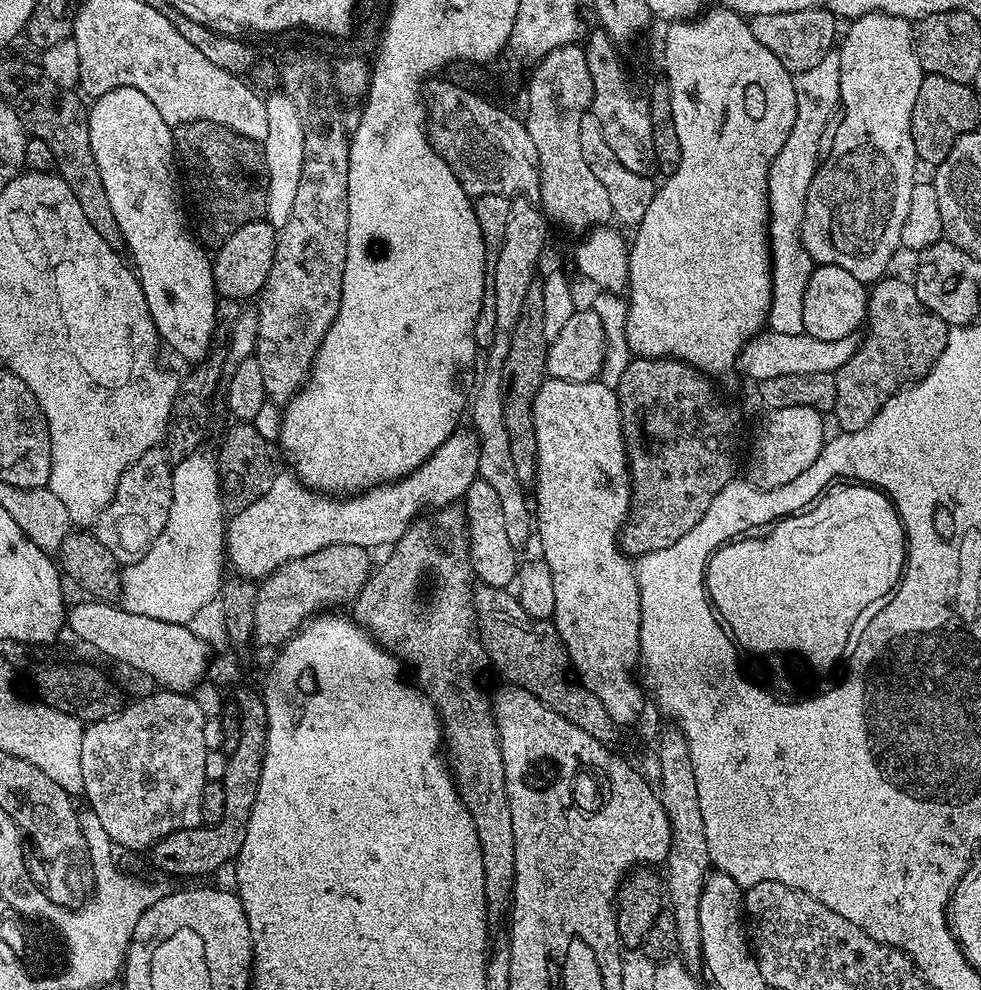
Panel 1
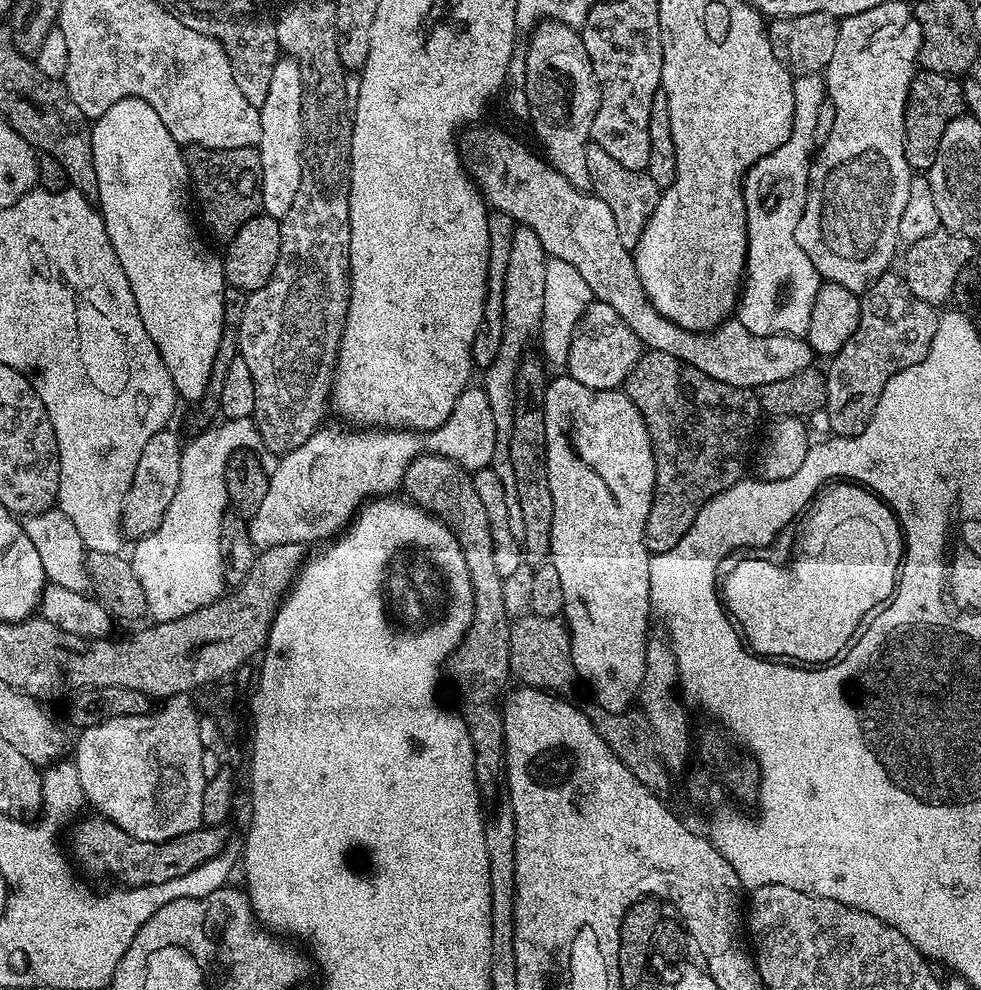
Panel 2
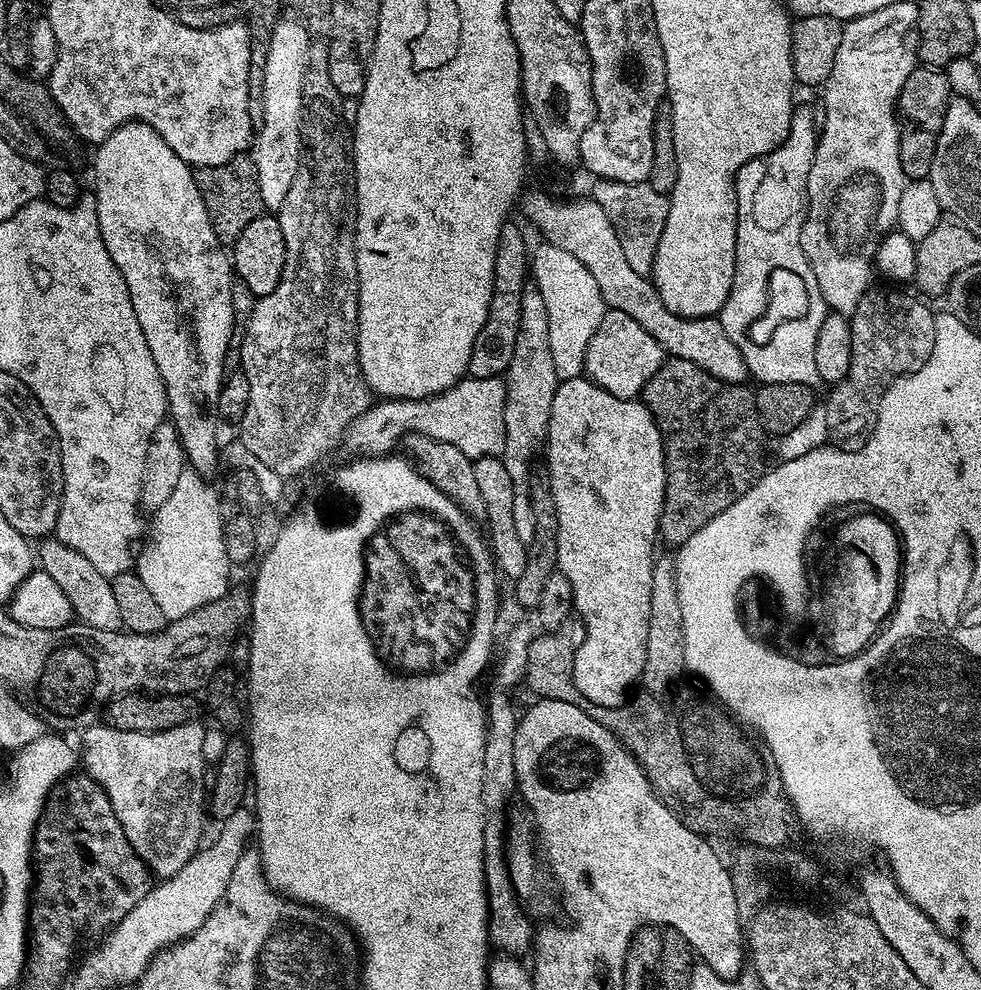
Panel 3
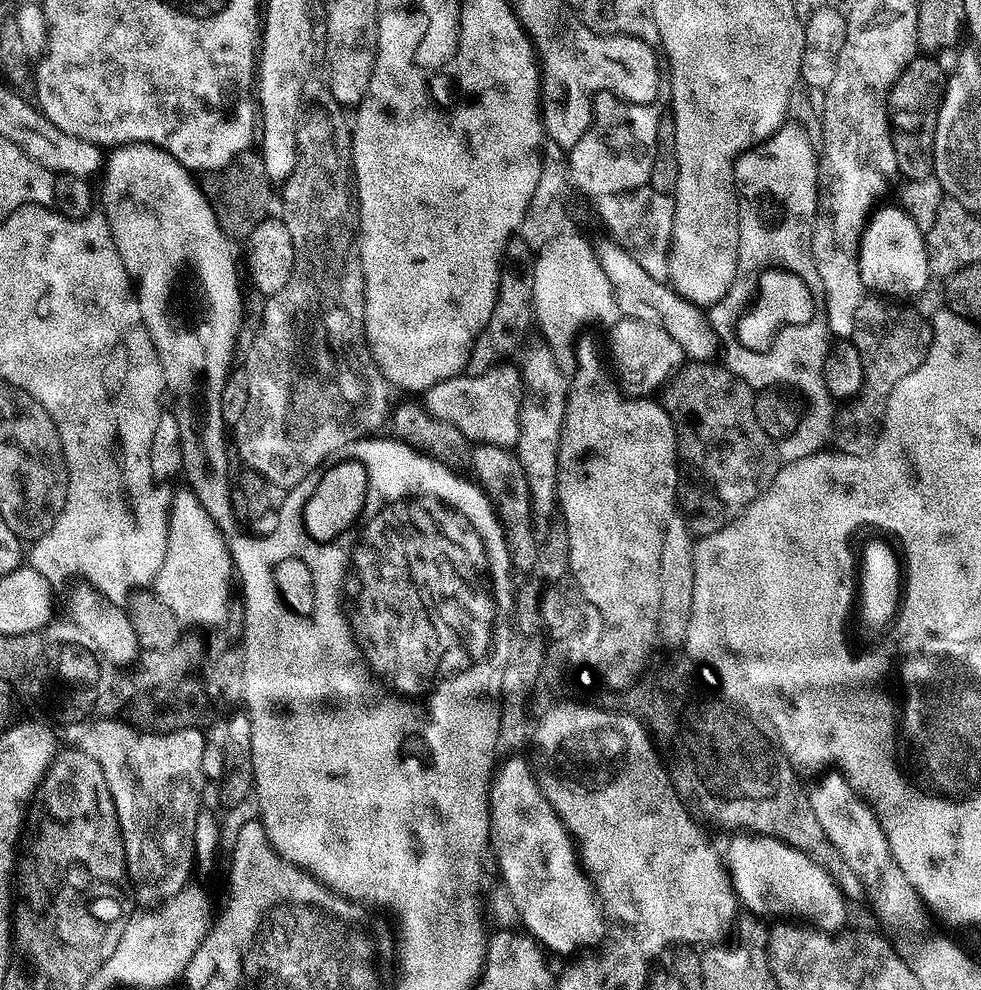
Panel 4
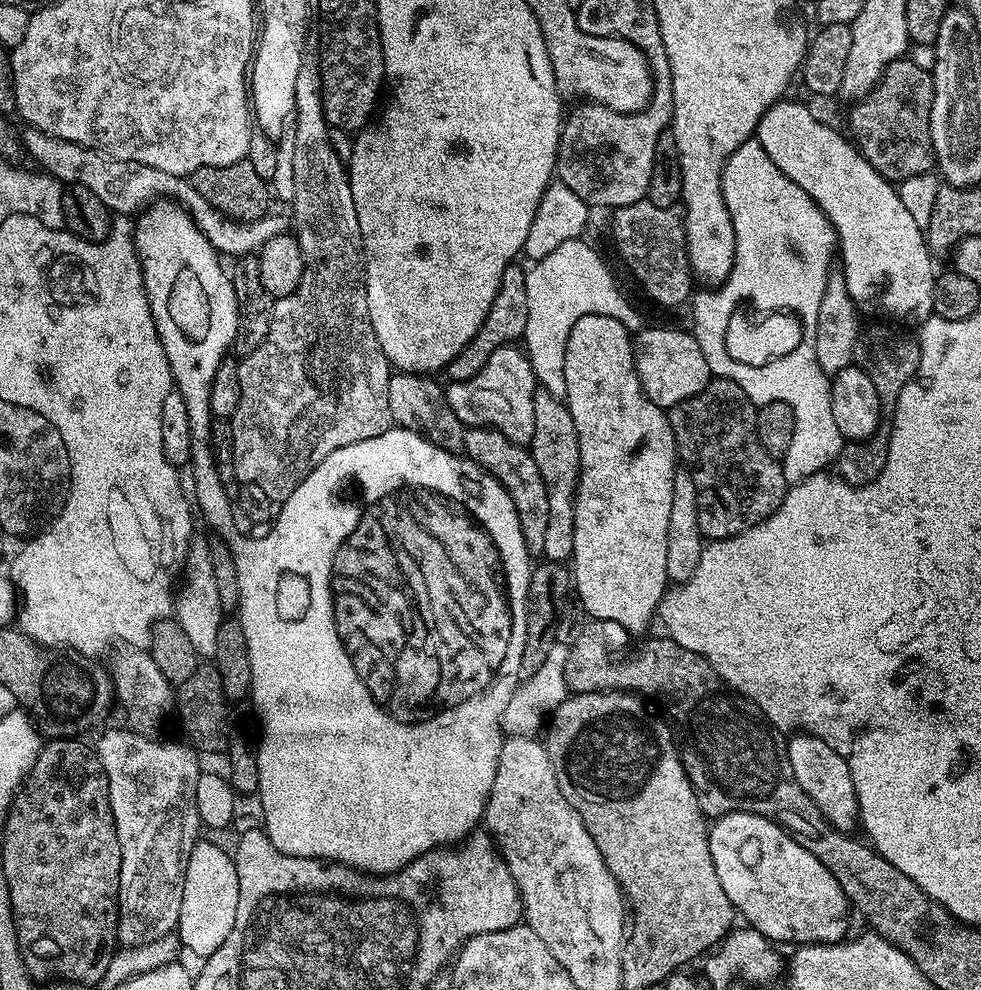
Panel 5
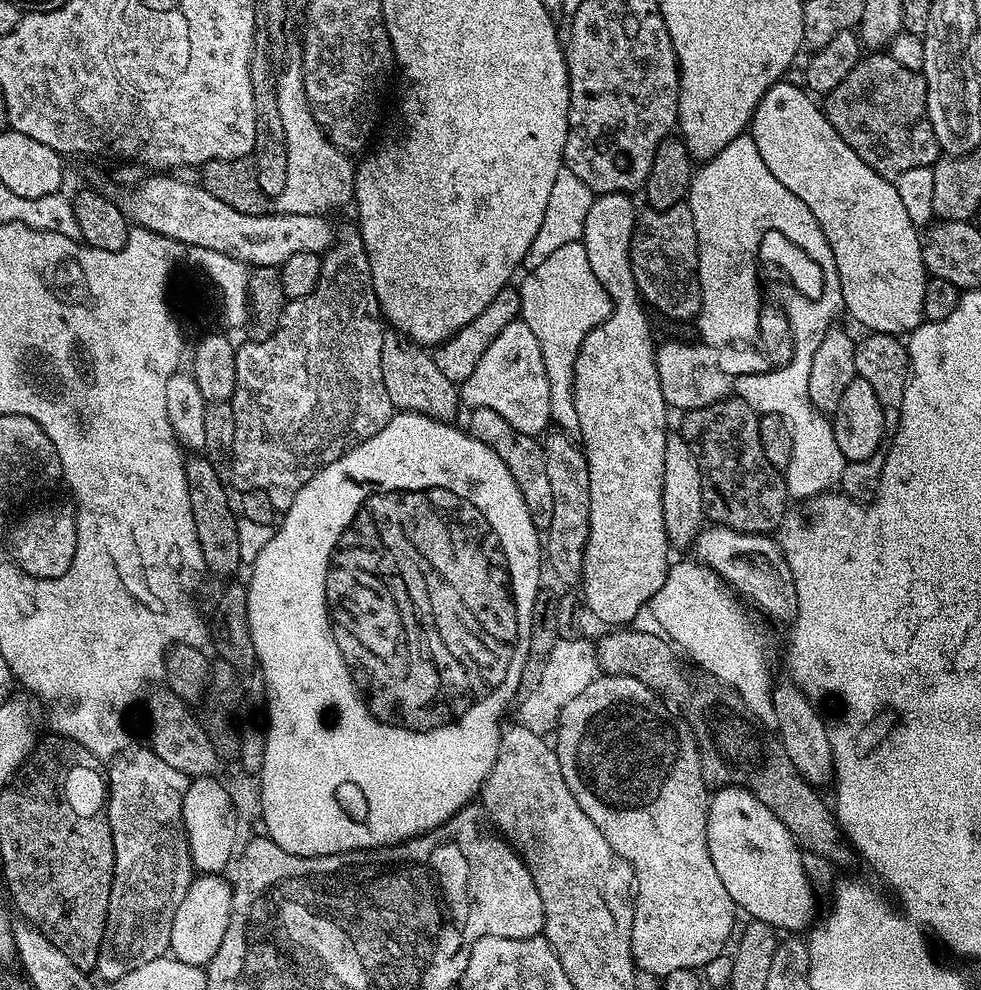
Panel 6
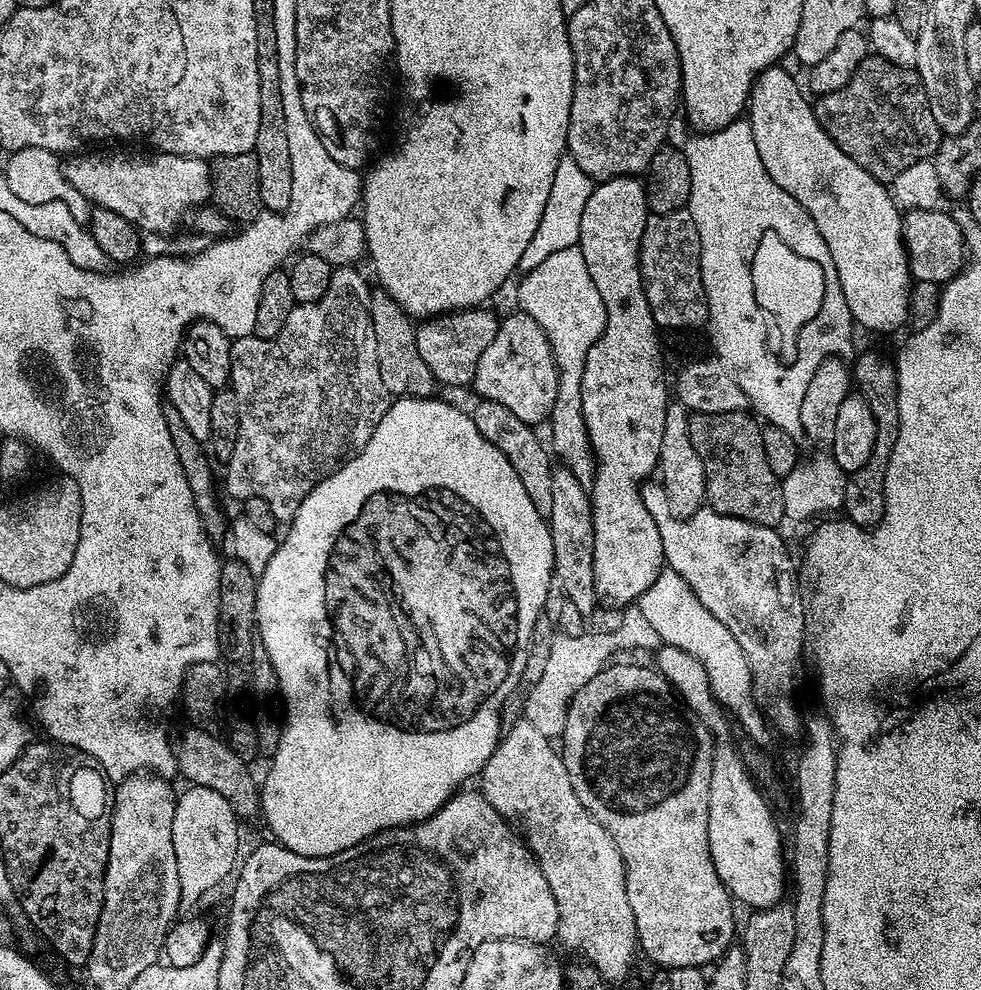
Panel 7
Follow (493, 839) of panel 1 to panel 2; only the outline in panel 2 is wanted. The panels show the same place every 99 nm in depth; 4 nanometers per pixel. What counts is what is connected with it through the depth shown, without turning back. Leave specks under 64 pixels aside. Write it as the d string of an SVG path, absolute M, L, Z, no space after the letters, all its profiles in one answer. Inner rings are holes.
M417 456L410 462L410 466L404 475L402 485L407 499L420 505L433 516L440 517L444 525L458 538L462 554L466 558L466 570L470 576L472 589L474 590L474 614L472 625L464 636L464 641L456 648L455 652L448 657L446 672L452 675L456 683L456 696L460 699L459 715L463 716L466 726L470 730L470 742L474 746L474 766L476 767L476 785L480 788L481 797L488 798L496 792L496 783L501 783L502 769L504 768L504 713L501 701L496 698L509 687L510 673L510 634L512 624L510 613L501 607L500 592L506 586L505 577L498 574L494 563L494 540L490 530L490 518L486 518L486 506L482 506L482 498L478 498L478 490L474 490L472 473L467 472L462 466L454 461L441 456Z

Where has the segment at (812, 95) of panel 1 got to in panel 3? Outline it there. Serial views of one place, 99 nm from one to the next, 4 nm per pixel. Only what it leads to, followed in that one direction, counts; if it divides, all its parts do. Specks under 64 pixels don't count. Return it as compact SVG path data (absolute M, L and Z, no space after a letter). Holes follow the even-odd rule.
M793 107L792 125L786 139L774 151L746 162L736 175L736 277L718 319L730 342L738 346L751 379L760 384L811 385L820 380L814 366L814 342L818 342L818 330L822 330L822 322L830 314L830 309L822 298L822 290L818 290L818 278L814 278L814 270L810 270L810 262L806 262L806 254L800 245L808 175L816 157L817 139L818 130L814 126L811 107Z

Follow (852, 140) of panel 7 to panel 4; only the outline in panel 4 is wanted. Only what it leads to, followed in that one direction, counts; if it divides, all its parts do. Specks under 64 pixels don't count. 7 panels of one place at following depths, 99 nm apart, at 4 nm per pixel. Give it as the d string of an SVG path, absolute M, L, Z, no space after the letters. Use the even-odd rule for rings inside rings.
M918 54L888 91L888 126L896 155L896 170L904 180L917 180L933 175L934 134L938 126L938 110L944 97L946 73L931 55Z

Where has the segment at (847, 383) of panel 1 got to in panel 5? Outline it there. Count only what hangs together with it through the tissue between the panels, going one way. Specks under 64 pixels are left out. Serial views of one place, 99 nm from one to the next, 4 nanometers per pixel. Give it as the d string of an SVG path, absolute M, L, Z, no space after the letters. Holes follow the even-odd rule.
M884 326L888 328L868 328L861 331L858 341L855 363L874 382L874 390L878 390L880 399L880 419L882 422L878 430L868 440L858 440L845 443L841 452L837 454L834 463L835 470L840 471L839 479L845 484L851 484L854 488L861 488L864 484L874 482L878 474L882 474L882 466L886 466L886 454L888 453L888 440L892 436L891 421L898 394L908 385L908 381L916 374L916 368L920 362L920 345L915 335L907 336L899 332L899 327Z

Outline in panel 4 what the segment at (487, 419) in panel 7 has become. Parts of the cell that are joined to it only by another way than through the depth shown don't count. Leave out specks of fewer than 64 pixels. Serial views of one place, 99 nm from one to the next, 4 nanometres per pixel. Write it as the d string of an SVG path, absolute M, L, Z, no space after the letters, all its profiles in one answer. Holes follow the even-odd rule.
M476 444L472 448L470 472L476 483L488 495L488 499L496 506L500 525L504 527L504 537L510 550L513 569L520 574L534 570L534 562L538 559L542 540L540 536L536 537L538 529L533 515L532 495L526 478L526 470L522 470L522 462L515 451L502 446Z

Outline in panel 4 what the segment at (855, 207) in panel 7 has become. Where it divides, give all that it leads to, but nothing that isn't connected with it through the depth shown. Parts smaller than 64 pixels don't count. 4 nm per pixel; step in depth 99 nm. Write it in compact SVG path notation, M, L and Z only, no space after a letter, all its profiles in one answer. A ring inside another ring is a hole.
M877 207L860 233L860 281L865 289L880 298L918 295L930 281L924 238L900 207Z

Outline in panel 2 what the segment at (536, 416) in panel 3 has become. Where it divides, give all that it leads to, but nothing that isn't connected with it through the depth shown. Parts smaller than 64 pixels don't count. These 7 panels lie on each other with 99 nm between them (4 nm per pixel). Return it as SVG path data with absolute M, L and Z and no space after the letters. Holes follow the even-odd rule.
M517 226L514 230L514 243L510 249L510 262L506 262L506 280L502 294L502 314L504 329L502 330L502 350L498 350L498 358L483 369L482 387L486 398L490 398L490 414L494 414L496 427L496 445L491 467L502 478L502 490L506 494L506 514L510 514L510 530L514 538L523 541L522 510L518 507L518 490L514 483L514 469L510 467L510 430L514 422L514 406L516 405L516 375L520 369L520 361L529 351L528 343L535 341L540 334L544 307L546 306L546 266L549 257L544 251L542 242L538 242L538 234L534 230Z

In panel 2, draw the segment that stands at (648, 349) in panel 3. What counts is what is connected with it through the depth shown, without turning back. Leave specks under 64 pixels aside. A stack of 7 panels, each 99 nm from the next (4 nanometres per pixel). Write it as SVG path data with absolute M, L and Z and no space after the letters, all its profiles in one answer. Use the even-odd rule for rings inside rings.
M593 299L580 319L580 327L572 340L566 372L582 382L582 386L590 386L594 390L616 390L623 385L630 370L634 370L641 355L642 345L634 330L630 330L630 326L618 318L617 312L606 306L606 302Z

